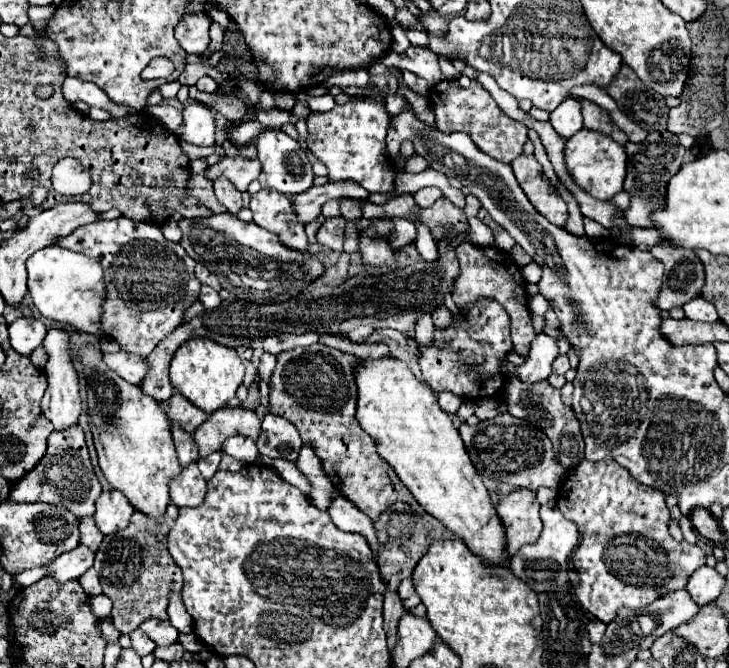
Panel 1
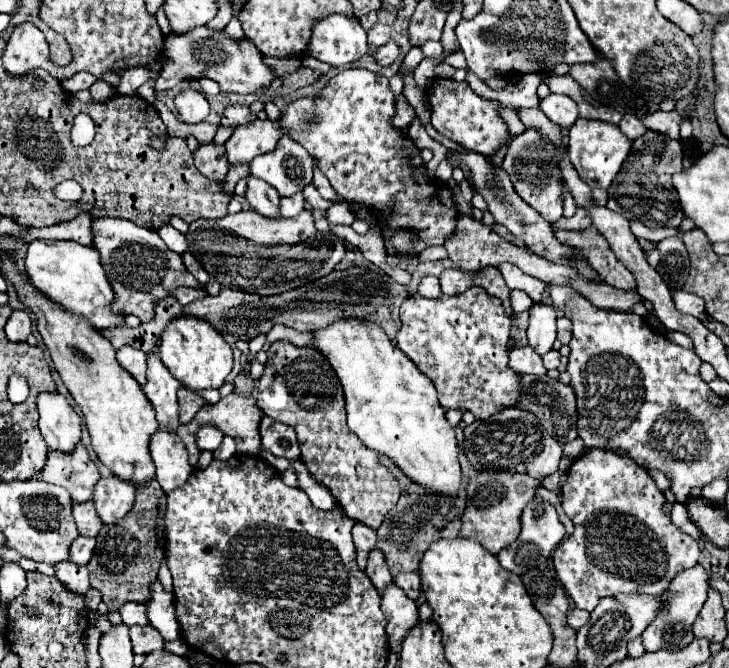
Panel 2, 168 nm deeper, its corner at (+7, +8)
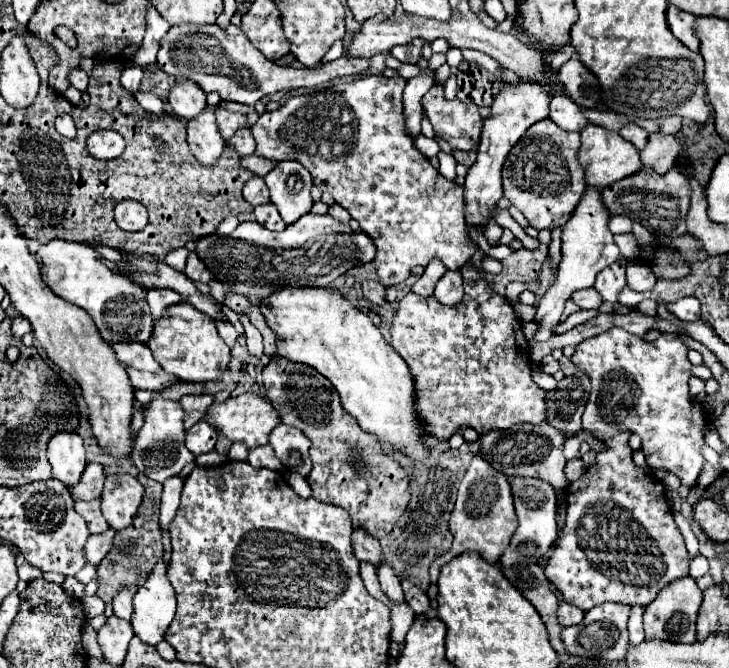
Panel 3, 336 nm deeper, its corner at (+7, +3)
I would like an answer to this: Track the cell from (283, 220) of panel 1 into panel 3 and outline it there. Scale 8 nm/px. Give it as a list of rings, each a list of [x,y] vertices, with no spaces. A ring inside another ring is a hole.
[[[254,176],[250,178],[246,184],[244,184],[244,200],[250,202],[252,206],[260,206],[260,204],[268,204],[270,202],[270,196],[268,196],[268,186],[264,184],[264,180],[260,176]]]

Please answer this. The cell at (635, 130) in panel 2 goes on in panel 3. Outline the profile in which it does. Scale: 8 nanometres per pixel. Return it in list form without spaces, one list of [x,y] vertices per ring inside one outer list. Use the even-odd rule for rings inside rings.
[[[624,124],[620,128],[620,136],[626,138],[628,142],[632,142],[638,150],[642,150],[646,146],[646,142],[648,142],[648,132],[644,128],[636,126],[636,124]]]

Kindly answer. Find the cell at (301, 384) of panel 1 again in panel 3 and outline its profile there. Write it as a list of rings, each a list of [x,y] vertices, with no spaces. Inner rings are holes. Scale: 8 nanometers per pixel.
[[[272,358],[262,370],[266,398],[276,406],[282,424],[300,428],[312,442],[310,456],[314,468],[308,476],[312,496],[320,502],[348,510],[352,524],[364,528],[376,538],[392,532],[410,502],[410,480],[406,470],[382,450],[378,440],[370,440],[358,422],[344,412],[338,392],[330,380],[314,368],[294,364],[284,358]]]

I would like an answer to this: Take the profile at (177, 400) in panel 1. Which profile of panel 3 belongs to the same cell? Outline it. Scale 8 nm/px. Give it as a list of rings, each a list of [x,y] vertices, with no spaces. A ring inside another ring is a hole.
[[[198,394],[198,396],[182,396],[180,404],[184,408],[184,426],[192,428],[202,416],[206,414],[208,406],[214,402],[212,394]]]

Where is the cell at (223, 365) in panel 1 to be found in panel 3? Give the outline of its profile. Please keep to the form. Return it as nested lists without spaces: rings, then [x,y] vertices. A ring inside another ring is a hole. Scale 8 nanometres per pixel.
[[[188,302],[172,304],[154,324],[152,340],[148,342],[156,362],[182,382],[208,382],[218,380],[230,362],[230,348],[224,344],[216,330],[216,322],[204,316]]]

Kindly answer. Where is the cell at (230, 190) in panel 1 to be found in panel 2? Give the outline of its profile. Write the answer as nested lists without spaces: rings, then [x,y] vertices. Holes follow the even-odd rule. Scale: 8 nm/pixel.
[[[212,143],[200,145],[198,151],[194,153],[194,163],[198,171],[212,179],[212,181],[224,181],[228,173],[228,161],[224,159],[224,147],[216,147]]]

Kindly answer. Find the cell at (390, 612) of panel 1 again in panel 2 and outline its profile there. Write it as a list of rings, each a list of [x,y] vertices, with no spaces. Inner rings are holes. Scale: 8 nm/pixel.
[[[378,549],[370,551],[368,557],[368,567],[366,567],[366,575],[370,577],[370,581],[374,583],[374,587],[378,589],[378,593],[382,595],[386,591],[386,587],[392,583],[392,575],[384,563],[384,555],[380,555]]]

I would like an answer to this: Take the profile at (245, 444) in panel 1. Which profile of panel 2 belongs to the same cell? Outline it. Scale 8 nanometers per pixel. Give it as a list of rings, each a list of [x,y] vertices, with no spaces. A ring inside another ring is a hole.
[[[202,427],[200,429],[200,435],[198,435],[198,447],[204,451],[214,451],[220,447],[222,443],[222,437],[220,431],[216,431],[216,427]]]

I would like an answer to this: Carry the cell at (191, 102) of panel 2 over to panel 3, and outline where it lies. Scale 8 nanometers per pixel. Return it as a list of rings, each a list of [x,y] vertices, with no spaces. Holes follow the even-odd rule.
[[[180,80],[170,88],[168,102],[178,116],[190,120],[206,108],[206,92],[194,80]]]

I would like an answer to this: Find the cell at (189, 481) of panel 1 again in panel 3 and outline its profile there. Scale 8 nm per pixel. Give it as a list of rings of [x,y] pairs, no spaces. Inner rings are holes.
[[[152,398],[148,404],[144,404],[142,410],[144,410],[142,412],[144,424],[142,424],[140,432],[136,434],[130,458],[132,458],[134,466],[138,468],[138,472],[146,474],[148,478],[152,478],[156,482],[164,482],[166,478],[180,474],[180,470],[188,462],[196,460],[196,456],[184,444],[184,438],[186,438],[184,410],[178,402],[172,402],[166,398]]]

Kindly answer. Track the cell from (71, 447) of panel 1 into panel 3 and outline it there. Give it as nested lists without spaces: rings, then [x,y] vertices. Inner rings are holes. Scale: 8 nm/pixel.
[[[88,464],[80,484],[76,484],[76,488],[68,488],[68,490],[74,500],[94,500],[94,498],[100,498],[100,494],[102,494],[104,478],[106,476],[102,470],[102,464]]]

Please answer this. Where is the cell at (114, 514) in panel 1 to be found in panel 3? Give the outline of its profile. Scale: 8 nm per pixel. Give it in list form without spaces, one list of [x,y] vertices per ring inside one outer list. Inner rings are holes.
[[[114,474],[106,478],[102,492],[102,514],[114,530],[128,528],[144,498],[142,484],[130,474]]]

